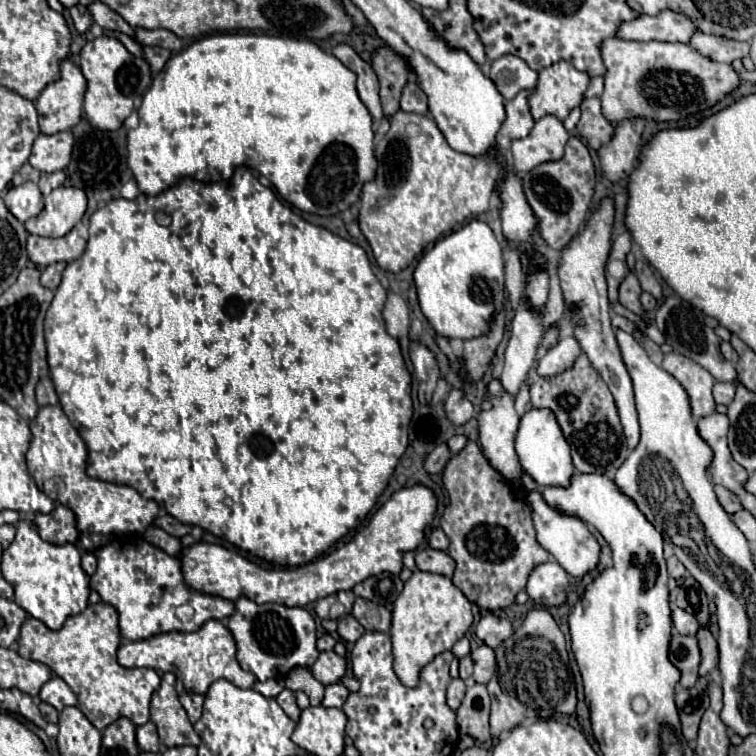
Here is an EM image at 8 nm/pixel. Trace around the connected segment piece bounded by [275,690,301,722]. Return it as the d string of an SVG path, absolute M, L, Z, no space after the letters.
M283 690L275 700L279 702L279 706L285 710L285 714L287 714L293 722L299 720L299 716L301 716L301 708L297 706L297 702L295 702L295 694L293 694L291 690Z

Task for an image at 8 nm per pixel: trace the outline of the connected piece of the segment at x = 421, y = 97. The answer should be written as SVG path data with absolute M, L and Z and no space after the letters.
M409 80L407 86L403 88L401 94L401 108L405 112L417 112L417 114L427 114L427 96L423 94L423 90L417 86L415 80Z

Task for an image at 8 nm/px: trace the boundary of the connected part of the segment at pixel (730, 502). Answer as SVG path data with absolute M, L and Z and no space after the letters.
M715 486L715 494L717 494L717 498L719 498L719 504L721 504L729 514L735 514L735 512L743 510L739 498L737 498L733 492L729 492L727 488L723 488L723 486Z

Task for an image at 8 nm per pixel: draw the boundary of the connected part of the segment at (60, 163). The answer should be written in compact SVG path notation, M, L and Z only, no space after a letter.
M71 130L53 136L39 134L29 156L29 164L39 172L59 172L65 170L67 164L71 162L71 152L73 152Z

